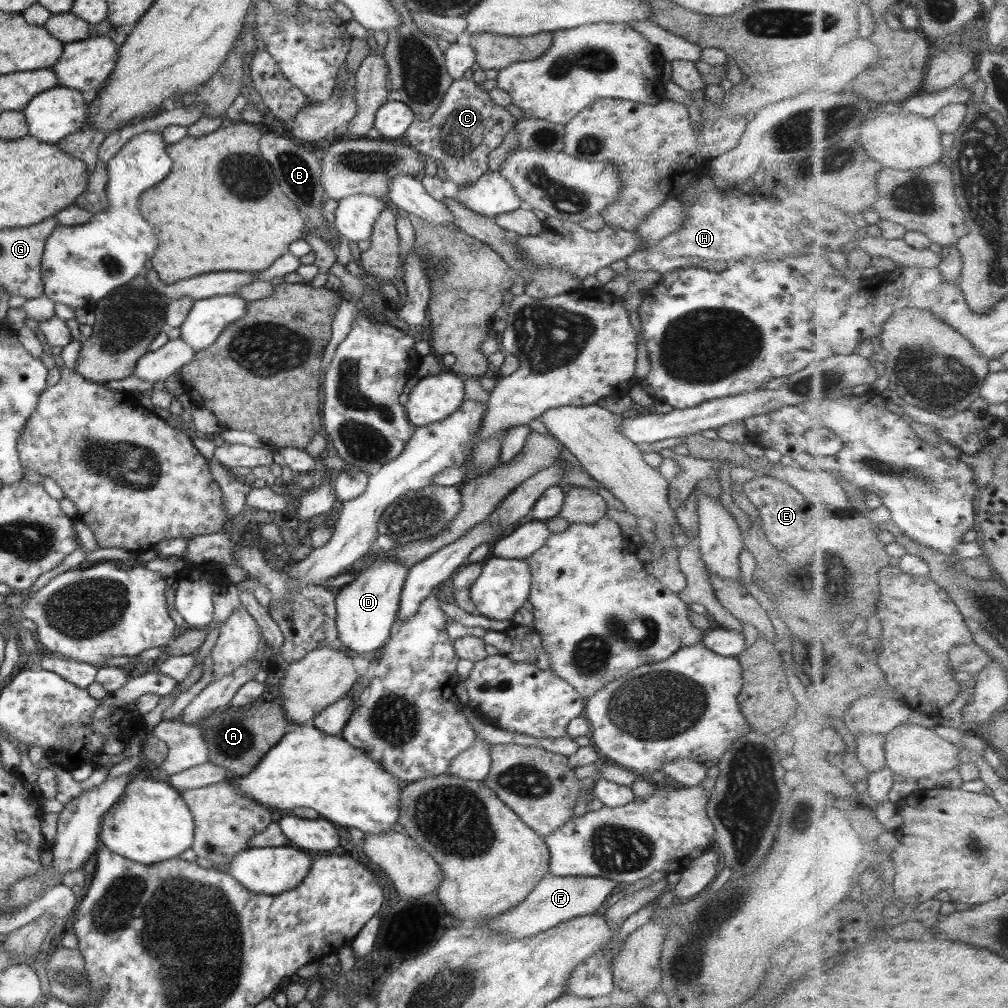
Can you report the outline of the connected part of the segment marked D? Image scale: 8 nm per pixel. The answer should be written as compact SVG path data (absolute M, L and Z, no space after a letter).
M375 558L355 575L353 581L335 590L337 643L359 654L383 646L383 640L390 636L390 630L395 624L407 567L389 558Z

